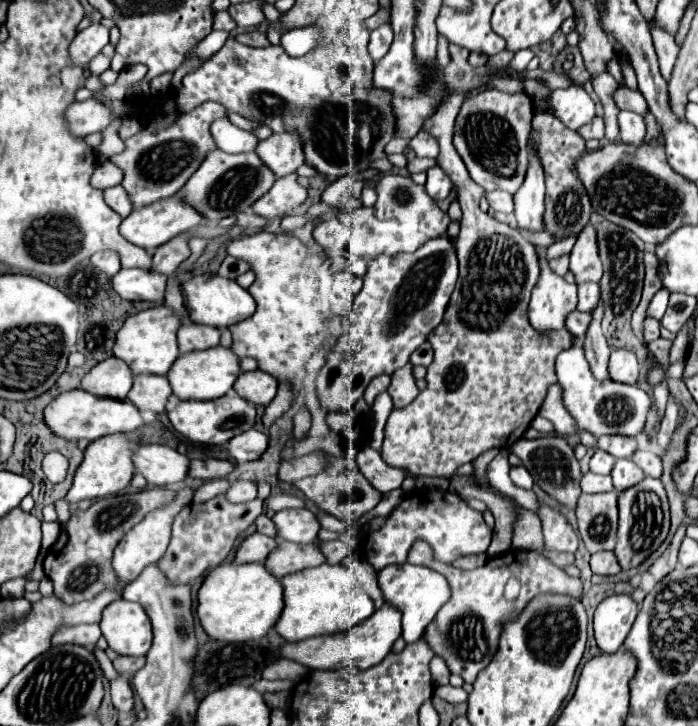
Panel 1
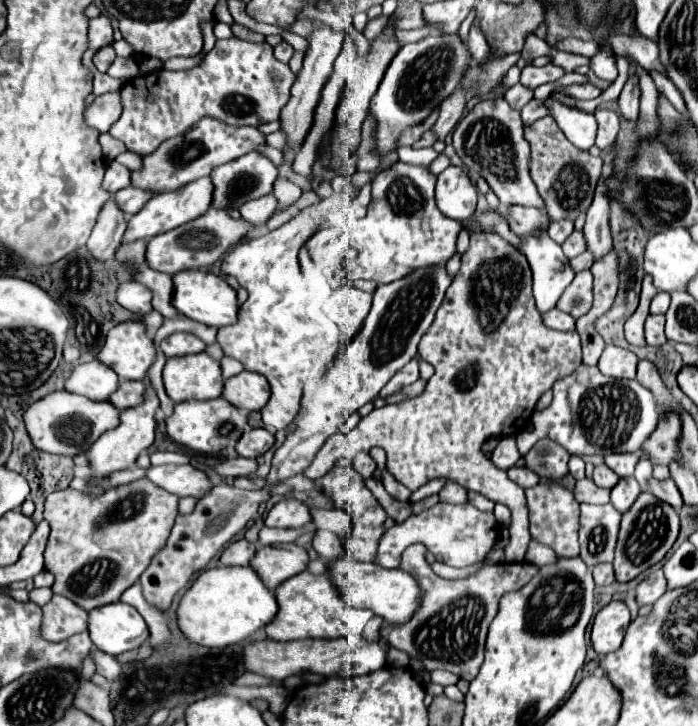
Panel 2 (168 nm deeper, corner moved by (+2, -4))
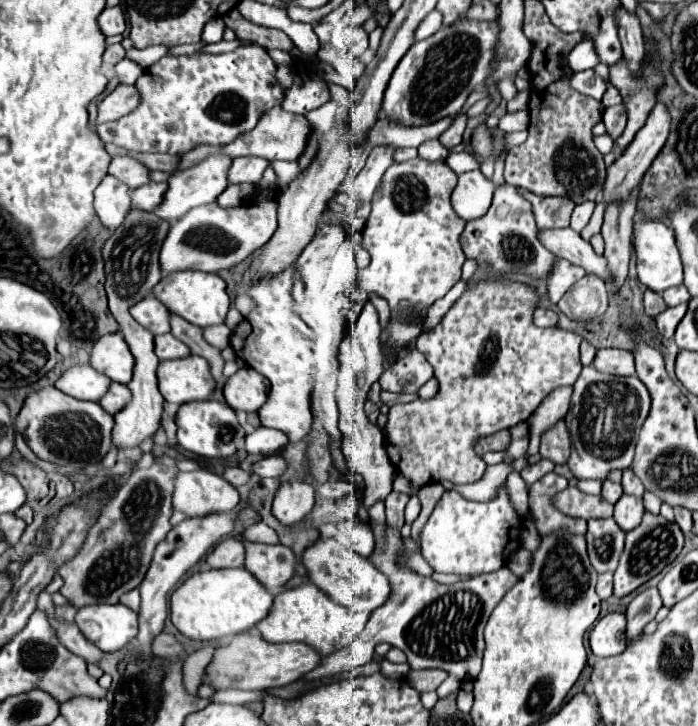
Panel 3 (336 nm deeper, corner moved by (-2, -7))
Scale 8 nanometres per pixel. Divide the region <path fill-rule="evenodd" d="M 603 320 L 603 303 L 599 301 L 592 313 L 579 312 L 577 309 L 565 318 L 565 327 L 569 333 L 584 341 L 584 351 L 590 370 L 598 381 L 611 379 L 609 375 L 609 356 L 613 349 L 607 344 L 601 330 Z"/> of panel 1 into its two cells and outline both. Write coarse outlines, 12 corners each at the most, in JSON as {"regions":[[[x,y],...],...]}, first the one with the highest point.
{"regions":[[[603,303],[591,313],[584,351],[598,381],[611,379],[609,356],[613,349],[601,330]],[[577,309],[565,318],[569,333],[584,339],[591,313]]]}

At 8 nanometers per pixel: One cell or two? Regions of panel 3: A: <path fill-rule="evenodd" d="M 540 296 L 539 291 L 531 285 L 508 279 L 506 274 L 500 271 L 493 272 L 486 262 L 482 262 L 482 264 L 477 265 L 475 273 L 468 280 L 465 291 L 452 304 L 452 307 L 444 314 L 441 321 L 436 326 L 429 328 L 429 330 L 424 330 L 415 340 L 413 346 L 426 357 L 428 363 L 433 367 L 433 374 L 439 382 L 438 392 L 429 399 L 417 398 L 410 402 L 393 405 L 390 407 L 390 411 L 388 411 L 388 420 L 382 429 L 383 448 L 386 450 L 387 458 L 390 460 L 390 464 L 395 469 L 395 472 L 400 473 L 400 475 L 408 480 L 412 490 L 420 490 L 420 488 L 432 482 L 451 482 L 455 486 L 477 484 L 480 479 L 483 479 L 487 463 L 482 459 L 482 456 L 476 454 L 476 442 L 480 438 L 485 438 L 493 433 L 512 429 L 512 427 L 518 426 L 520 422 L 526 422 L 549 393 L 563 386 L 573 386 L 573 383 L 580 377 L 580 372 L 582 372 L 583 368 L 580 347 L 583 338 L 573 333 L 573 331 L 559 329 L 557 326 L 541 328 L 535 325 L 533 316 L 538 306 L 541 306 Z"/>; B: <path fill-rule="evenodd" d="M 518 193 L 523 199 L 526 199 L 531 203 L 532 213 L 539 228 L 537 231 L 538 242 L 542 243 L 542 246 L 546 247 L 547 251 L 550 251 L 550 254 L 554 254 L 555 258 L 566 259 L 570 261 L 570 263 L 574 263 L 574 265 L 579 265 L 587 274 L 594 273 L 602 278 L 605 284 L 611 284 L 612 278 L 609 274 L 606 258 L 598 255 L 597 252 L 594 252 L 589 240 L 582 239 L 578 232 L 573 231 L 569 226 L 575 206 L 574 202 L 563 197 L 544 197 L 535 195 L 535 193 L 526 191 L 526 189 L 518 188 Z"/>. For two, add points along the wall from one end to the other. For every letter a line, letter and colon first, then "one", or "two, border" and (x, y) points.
A: one
B: two, border (569, 226), (554, 228), (539, 228)

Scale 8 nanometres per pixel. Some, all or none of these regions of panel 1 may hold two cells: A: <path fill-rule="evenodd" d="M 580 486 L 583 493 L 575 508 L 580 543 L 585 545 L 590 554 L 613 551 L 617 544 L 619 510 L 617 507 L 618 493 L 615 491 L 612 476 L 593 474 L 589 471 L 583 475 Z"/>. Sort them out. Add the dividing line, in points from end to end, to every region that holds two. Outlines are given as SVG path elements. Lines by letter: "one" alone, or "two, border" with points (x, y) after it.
A: two, border (614, 491), (598, 492), (583, 493)

